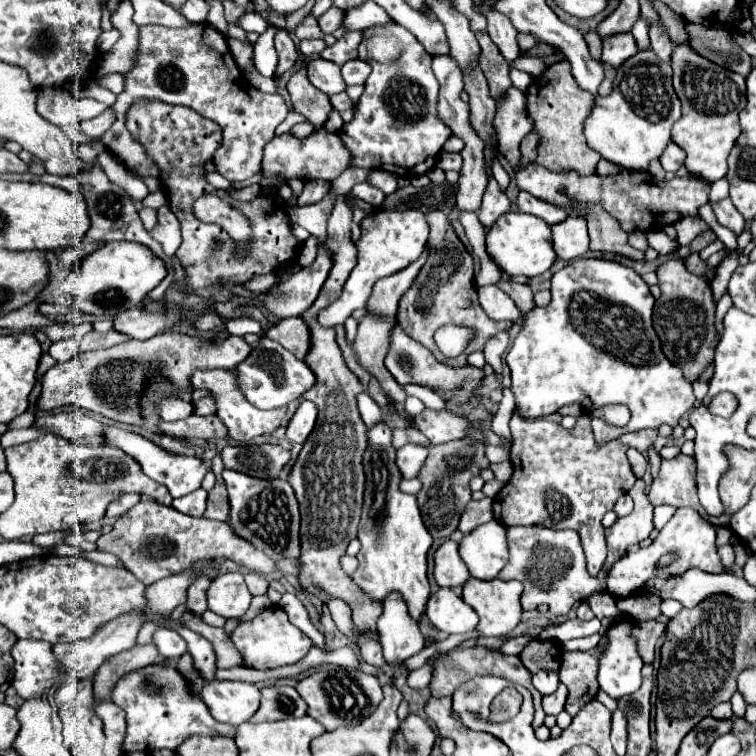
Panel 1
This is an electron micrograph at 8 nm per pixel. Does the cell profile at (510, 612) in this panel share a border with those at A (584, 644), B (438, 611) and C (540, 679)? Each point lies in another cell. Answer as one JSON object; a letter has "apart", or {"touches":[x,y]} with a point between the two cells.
{"A":"apart","B":{"touches":[473,609]},"C":"apart"}

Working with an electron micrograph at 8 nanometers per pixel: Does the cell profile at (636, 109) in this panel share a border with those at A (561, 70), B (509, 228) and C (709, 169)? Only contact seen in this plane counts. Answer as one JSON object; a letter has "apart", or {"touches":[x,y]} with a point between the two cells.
{"A":{"touches":[583,132]},"B":"apart","C":{"touches":[678,98]}}

